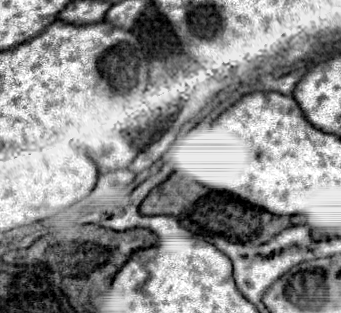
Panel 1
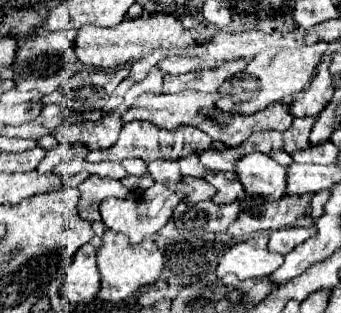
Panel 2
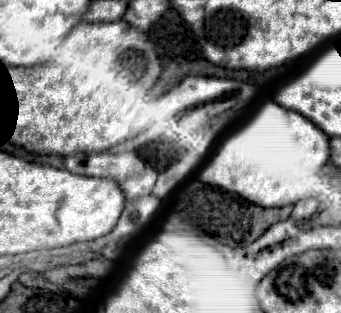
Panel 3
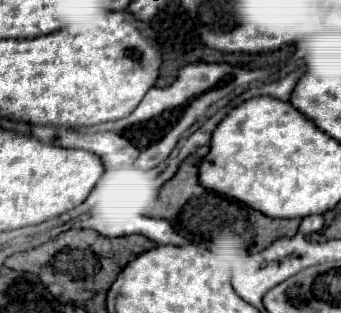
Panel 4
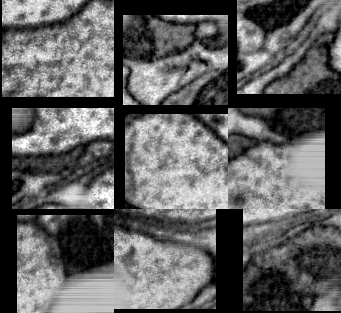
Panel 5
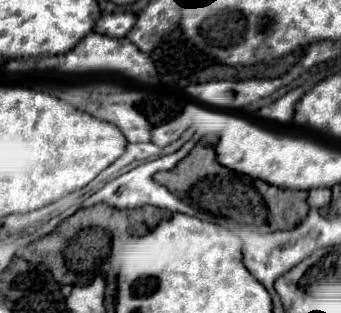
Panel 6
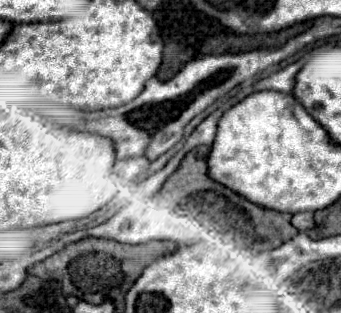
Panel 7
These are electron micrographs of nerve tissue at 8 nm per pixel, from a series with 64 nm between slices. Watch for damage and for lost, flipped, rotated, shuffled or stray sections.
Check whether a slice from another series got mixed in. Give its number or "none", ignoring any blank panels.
2

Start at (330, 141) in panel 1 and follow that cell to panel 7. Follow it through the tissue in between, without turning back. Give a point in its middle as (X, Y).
(267, 148)

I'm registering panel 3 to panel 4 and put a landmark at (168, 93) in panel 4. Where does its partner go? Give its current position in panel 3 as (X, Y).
(166, 102)

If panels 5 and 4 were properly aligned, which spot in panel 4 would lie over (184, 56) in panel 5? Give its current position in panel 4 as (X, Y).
(289, 251)

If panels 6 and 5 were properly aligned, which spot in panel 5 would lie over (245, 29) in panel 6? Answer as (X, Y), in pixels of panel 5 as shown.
(34, 116)

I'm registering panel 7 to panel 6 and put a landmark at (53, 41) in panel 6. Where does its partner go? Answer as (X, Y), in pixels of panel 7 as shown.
(50, 11)

